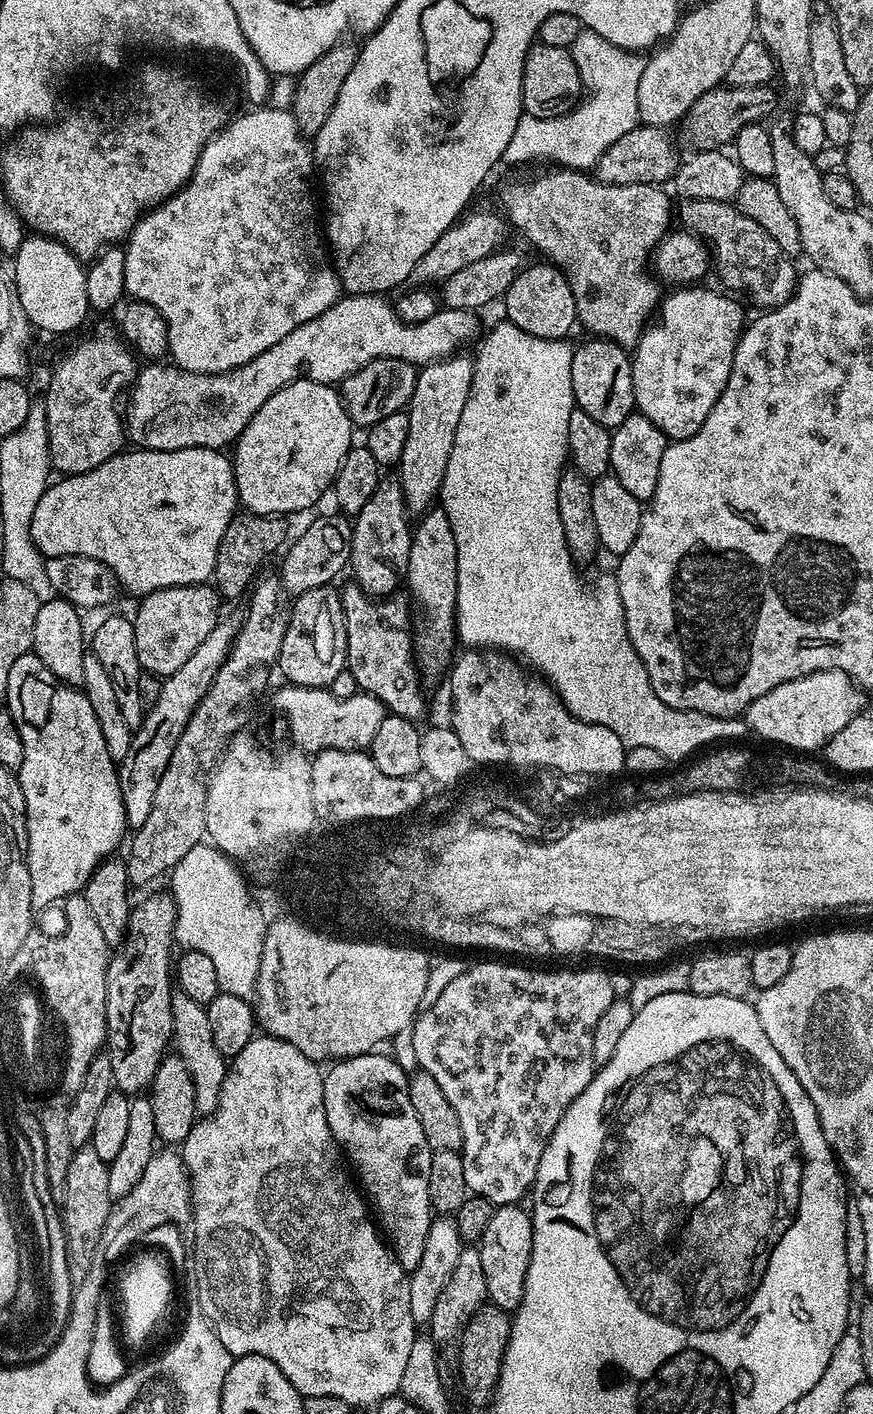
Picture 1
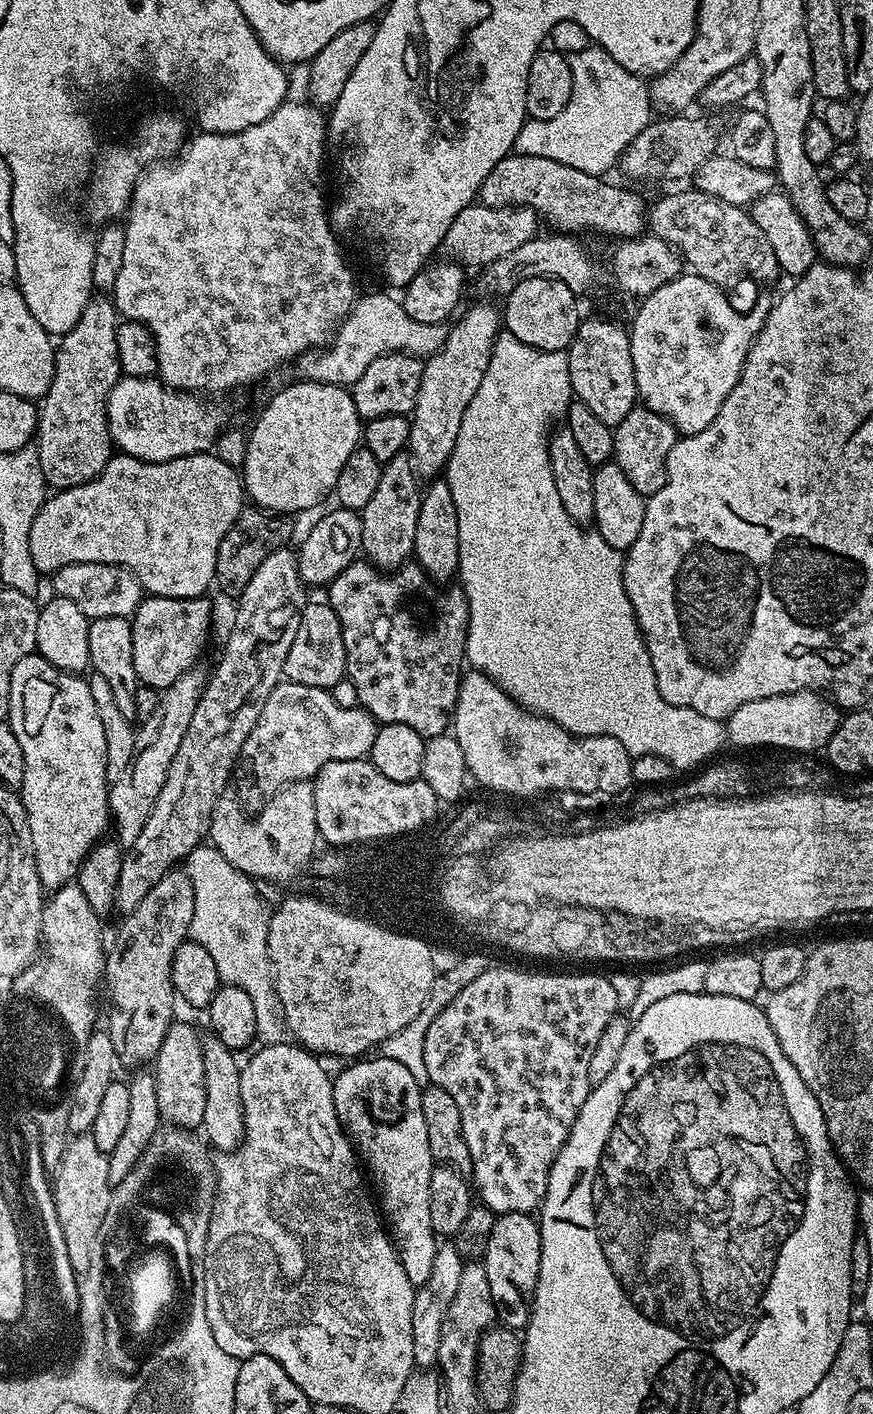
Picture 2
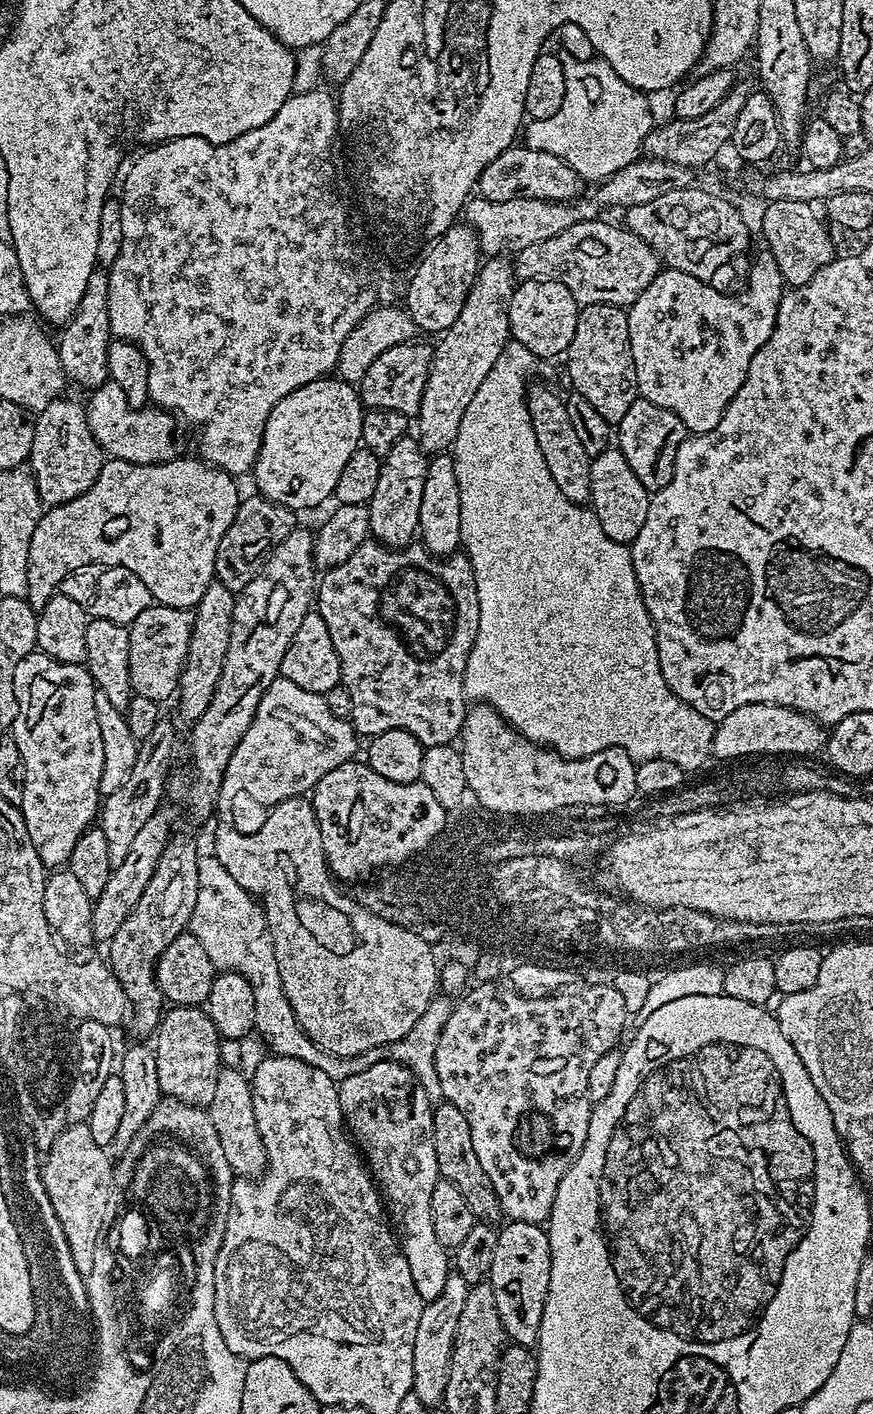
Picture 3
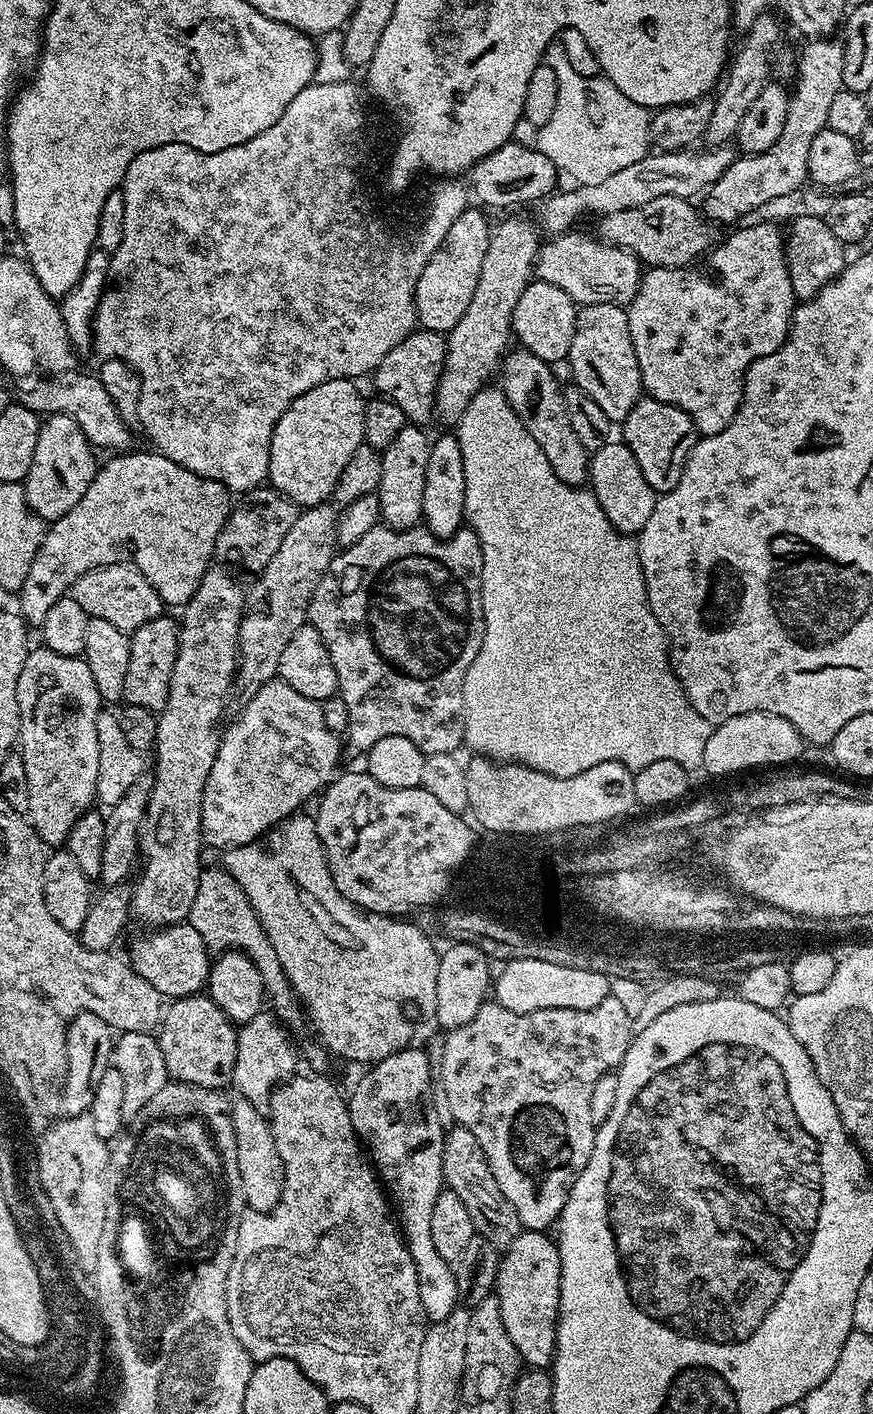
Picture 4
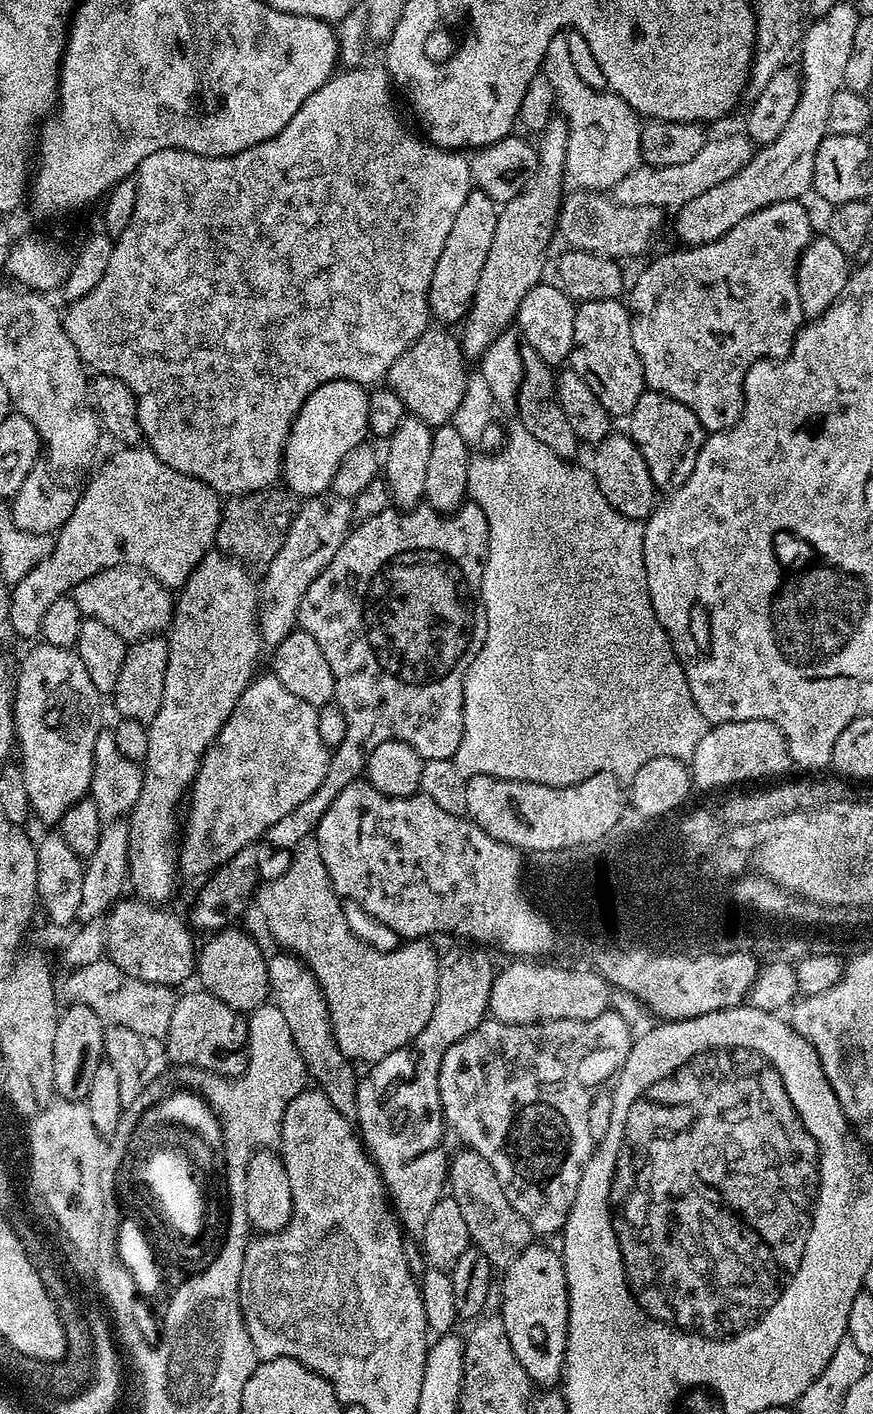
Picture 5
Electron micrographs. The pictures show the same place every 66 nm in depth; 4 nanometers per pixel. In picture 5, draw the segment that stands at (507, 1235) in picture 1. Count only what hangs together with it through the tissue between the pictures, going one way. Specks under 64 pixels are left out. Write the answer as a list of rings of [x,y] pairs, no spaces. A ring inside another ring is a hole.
[[[533,1242],[528,1247],[522,1249],[518,1256],[510,1262],[507,1268],[503,1269],[504,1285],[500,1288],[500,1312],[498,1319],[506,1326],[506,1338],[510,1338],[510,1350],[514,1350],[514,1358],[518,1358],[518,1362],[522,1366],[522,1370],[526,1370],[529,1381],[533,1385],[544,1384],[540,1386],[556,1386],[561,1383],[562,1369],[564,1366],[564,1354],[566,1352],[566,1342],[568,1341],[568,1283],[566,1282],[566,1274],[564,1273],[564,1262],[559,1251],[556,1252],[552,1248],[547,1248],[544,1244]]]

